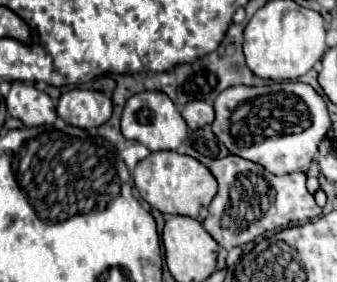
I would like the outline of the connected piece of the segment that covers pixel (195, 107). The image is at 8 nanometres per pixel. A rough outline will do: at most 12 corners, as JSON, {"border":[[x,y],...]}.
{"border":[[191,101],[181,111],[189,129],[203,129],[215,119],[205,101]]}

